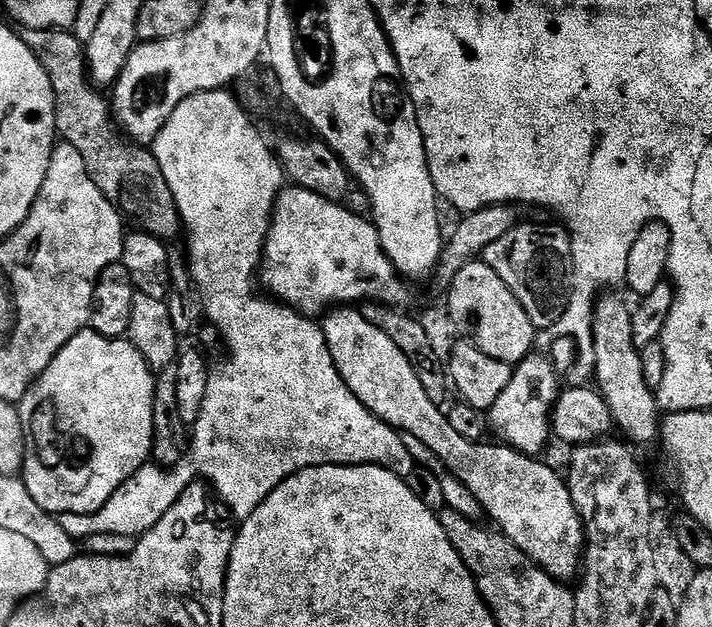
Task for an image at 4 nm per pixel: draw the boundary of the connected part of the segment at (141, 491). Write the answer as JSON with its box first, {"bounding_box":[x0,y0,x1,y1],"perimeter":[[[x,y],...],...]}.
{"bounding_box":[58,462,186,542],"perimeter":[[[149,462],[139,468],[125,484],[97,512],[78,514],[77,512],[59,513],[58,519],[62,530],[70,534],[73,540],[83,542],[87,536],[132,536],[139,538],[154,527],[166,509],[175,504],[180,493],[186,487],[186,479],[180,470],[165,470],[155,463]]]}

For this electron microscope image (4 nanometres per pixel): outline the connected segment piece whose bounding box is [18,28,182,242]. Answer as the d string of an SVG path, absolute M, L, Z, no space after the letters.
M20 28L18 35L22 42L42 62L46 74L50 78L50 86L54 90L54 102L56 103L56 130L59 139L63 143L74 146L78 154L82 154L82 162L86 162L86 170L90 178L104 176L108 184L112 184L112 192L116 188L132 188L136 193L136 204L142 204L145 211L149 211L149 223L151 225L152 235L165 242L172 242L176 235L181 235L182 225L180 216L176 213L176 203L174 194L170 194L170 186L166 186L166 178L162 178L162 170L158 166L156 156L147 147L141 146L135 142L129 142L119 131L112 132L114 129L114 120L110 115L110 104L103 91L97 90L88 74L88 65L84 59L85 45L71 31L58 28Z

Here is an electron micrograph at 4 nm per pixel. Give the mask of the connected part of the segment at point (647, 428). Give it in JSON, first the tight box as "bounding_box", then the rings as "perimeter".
{"bounding_box":[592,294,658,444],"perimeter":[[[604,294],[599,297],[598,306],[592,314],[592,337],[594,338],[594,358],[598,365],[598,391],[608,401],[608,408],[614,413],[614,424],[618,429],[624,428],[628,436],[632,436],[631,443],[650,444],[655,442],[658,434],[658,416],[656,420],[656,393],[646,386],[646,378],[642,378],[640,354],[632,341],[632,308],[624,305],[616,294]]]}

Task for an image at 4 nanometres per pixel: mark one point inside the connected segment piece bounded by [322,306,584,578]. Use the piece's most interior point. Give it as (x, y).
(530, 503)

